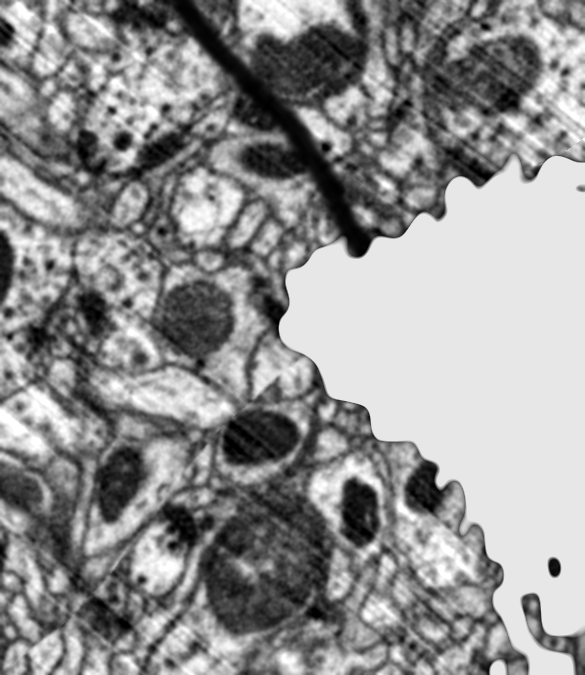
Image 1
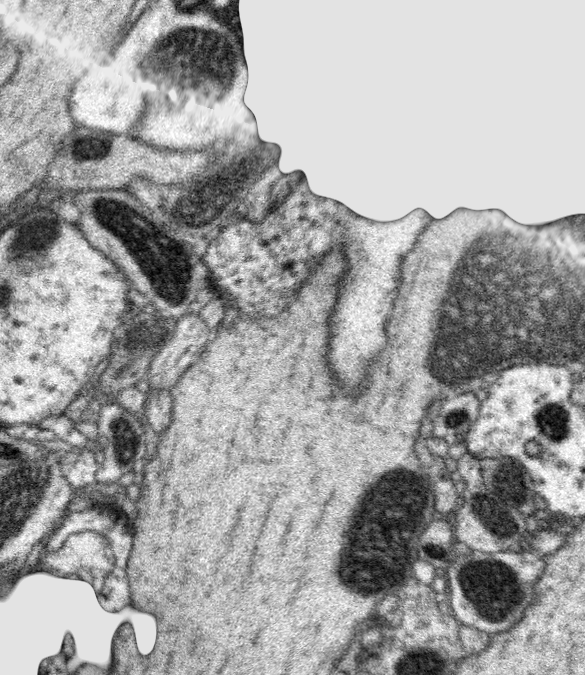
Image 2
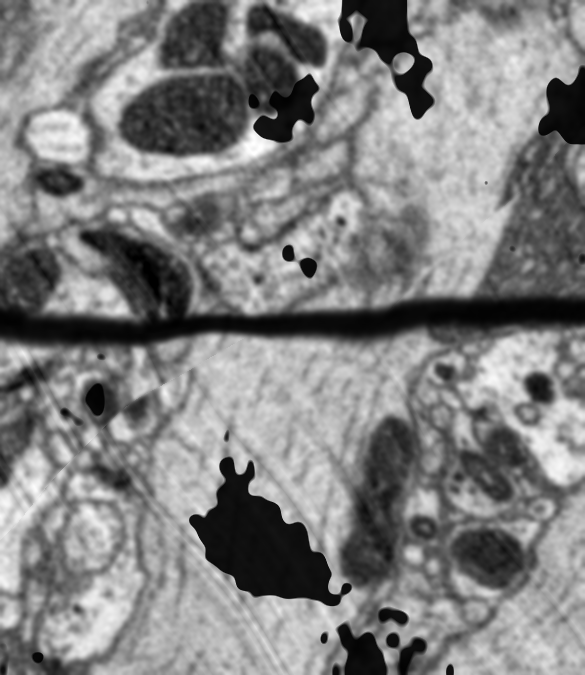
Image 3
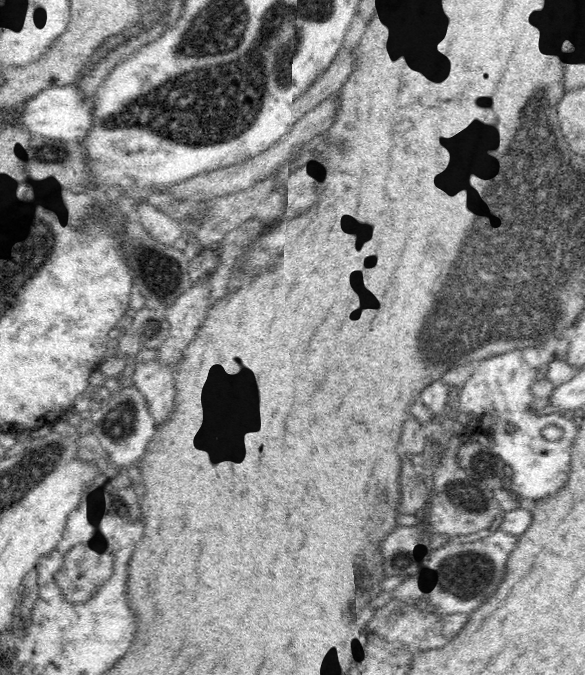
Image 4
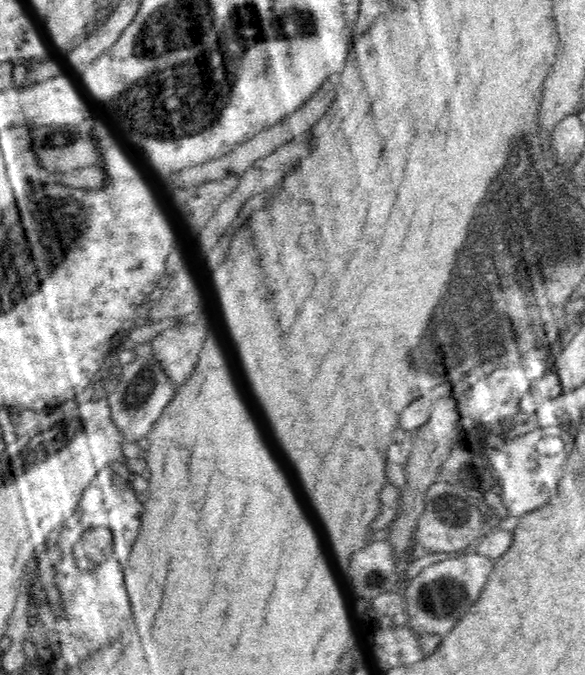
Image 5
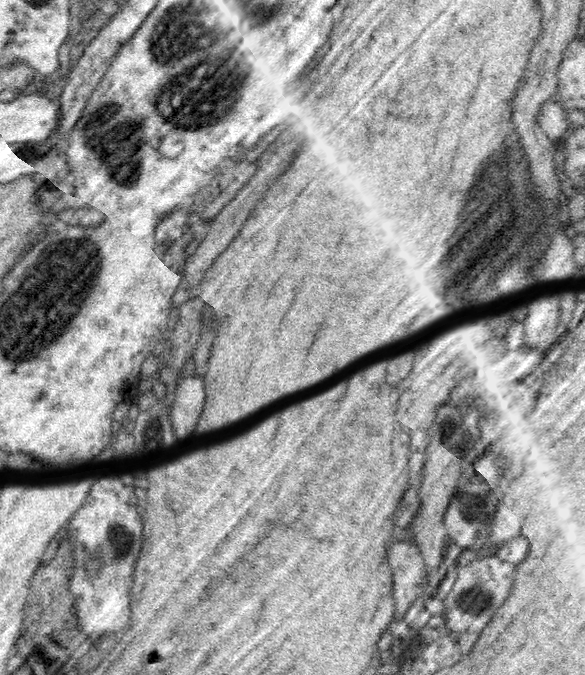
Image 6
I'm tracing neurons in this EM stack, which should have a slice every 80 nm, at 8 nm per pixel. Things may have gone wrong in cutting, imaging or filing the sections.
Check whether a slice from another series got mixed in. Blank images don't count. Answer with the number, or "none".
1

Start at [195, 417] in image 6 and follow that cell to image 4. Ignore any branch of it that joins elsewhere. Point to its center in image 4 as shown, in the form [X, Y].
[155, 379]

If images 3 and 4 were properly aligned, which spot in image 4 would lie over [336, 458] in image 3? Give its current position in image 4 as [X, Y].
[328, 525]

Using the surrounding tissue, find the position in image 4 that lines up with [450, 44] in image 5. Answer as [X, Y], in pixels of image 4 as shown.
[457, 17]

